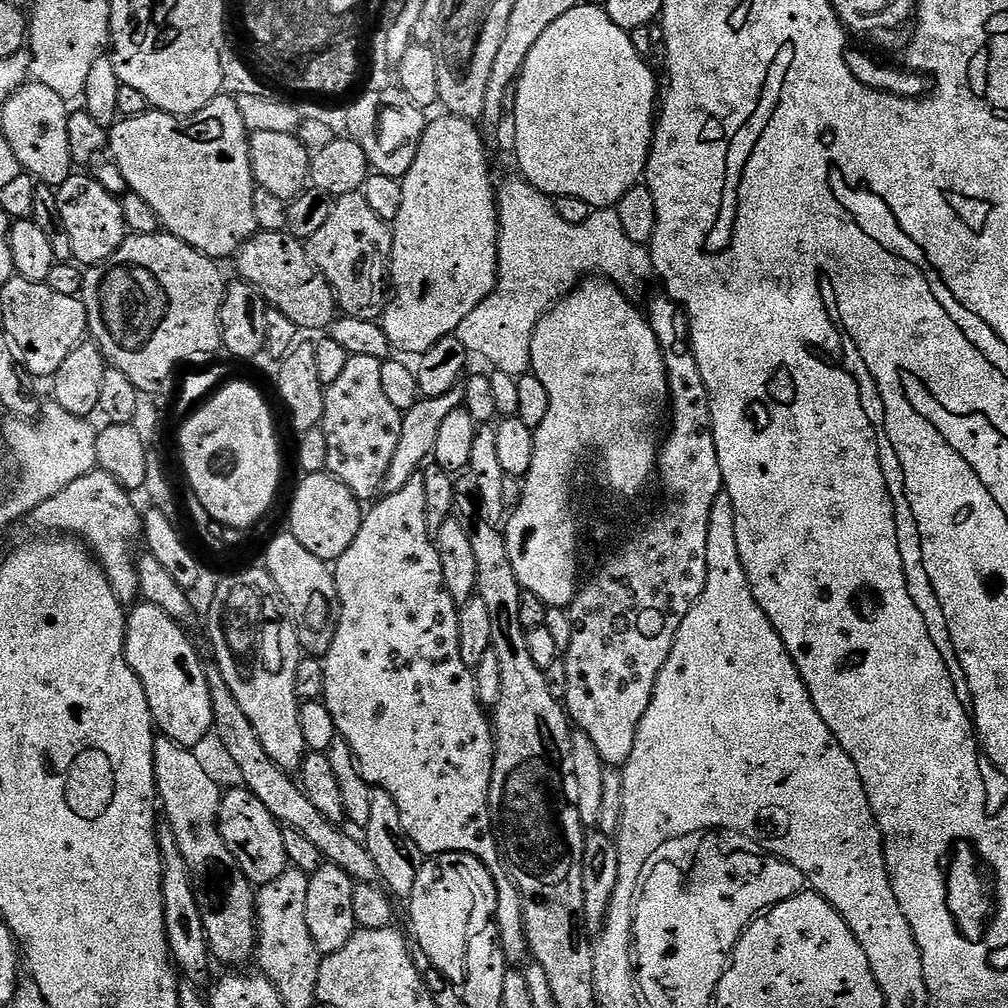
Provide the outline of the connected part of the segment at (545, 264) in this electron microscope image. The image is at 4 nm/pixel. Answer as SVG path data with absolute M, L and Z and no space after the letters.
M517 178L517 180L508 180L498 192L498 207L500 210L500 270L496 273L496 289L493 290L490 295L486 297L480 303L477 308L470 312L470 318L466 318L466 322L462 322L458 326L458 330L455 335L460 342L465 344L469 350L473 353L476 352L484 360L489 360L493 365L491 366L497 372L505 372L511 376L517 378L525 375L531 369L532 366L532 335L534 330L538 326L540 319L548 313L554 305L559 300L564 299L568 293L576 289L577 284L585 278L600 277L607 278L612 281L612 283L618 285L625 294L633 294L644 284L644 279L649 275L653 275L654 269L652 267L652 258L649 252L649 249L643 244L635 244L630 242L630 238L626 234L626 230L622 230L622 218L618 218L615 207L602 208L596 211L593 211L592 217L589 218L586 222L581 224L571 224L570 222L562 222L562 218L558 214L556 205L554 203L553 197L546 195L544 192L540 192L533 184L529 184L527 180L523 178Z

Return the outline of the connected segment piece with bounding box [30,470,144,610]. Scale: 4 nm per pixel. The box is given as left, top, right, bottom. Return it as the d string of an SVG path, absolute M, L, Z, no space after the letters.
M95 470L78 478L78 482L70 482L70 486L54 494L54 498L46 498L46 502L33 510L30 517L30 523L44 531L41 533L67 534L85 541L107 574L117 598L128 610L135 608L142 600L136 565L136 539L139 541L144 531L144 517L132 500L135 500L133 493L121 486L113 476Z

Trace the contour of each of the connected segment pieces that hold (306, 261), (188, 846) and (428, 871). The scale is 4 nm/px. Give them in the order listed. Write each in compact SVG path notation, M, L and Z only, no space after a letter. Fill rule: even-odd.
M257 231L256 235L245 240L239 253L240 272L239 275L253 284L260 291L260 295L268 301L271 307L286 314L290 322L294 322L297 328L316 332L319 328L324 330L331 329L332 323L335 322L338 315L338 301L336 291L330 286L330 282L312 263L312 257L309 256L307 247L301 241L297 240L291 232L261 232Z
M160 734L156 737L156 745L154 746L154 774L156 775L156 795L158 797L159 803L162 805L162 812L166 815L166 822L170 827L172 827L172 833L174 838L178 842L178 850L182 850L182 858L194 858L194 850L198 852L198 858L206 852L212 852L212 850L218 850L218 838L216 835L220 832L218 827L218 817L220 814L220 798L222 795L222 788L214 782L213 778L210 778L209 775L202 770L201 765L198 762L198 755L195 751L189 750L182 747L180 744L176 744L172 739L166 735Z
M443 852L441 856L430 856L425 859L423 866L418 870L418 882L414 882L412 895L407 897L408 916L412 919L411 939L422 950L426 950L426 958L430 958L432 968L438 970L441 978L453 986L463 985L466 974L466 946L473 931L472 907L476 904L476 887L480 880L488 876L488 865L478 858L461 852Z

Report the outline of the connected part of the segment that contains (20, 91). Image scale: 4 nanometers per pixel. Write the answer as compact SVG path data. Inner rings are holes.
M25 82L13 92L12 97L2 106L4 124L2 131L6 134L12 149L20 160L21 169L27 175L36 177L44 186L59 186L65 184L74 174L74 161L70 150L70 115L69 101L60 96L50 85L43 82Z

